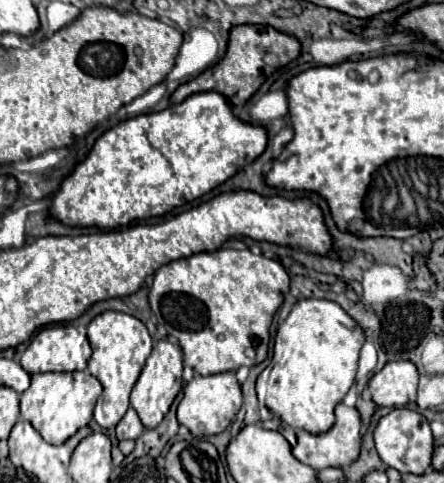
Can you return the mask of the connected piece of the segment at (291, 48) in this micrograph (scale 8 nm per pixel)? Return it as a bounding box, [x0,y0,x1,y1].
[169,25,301,107]

